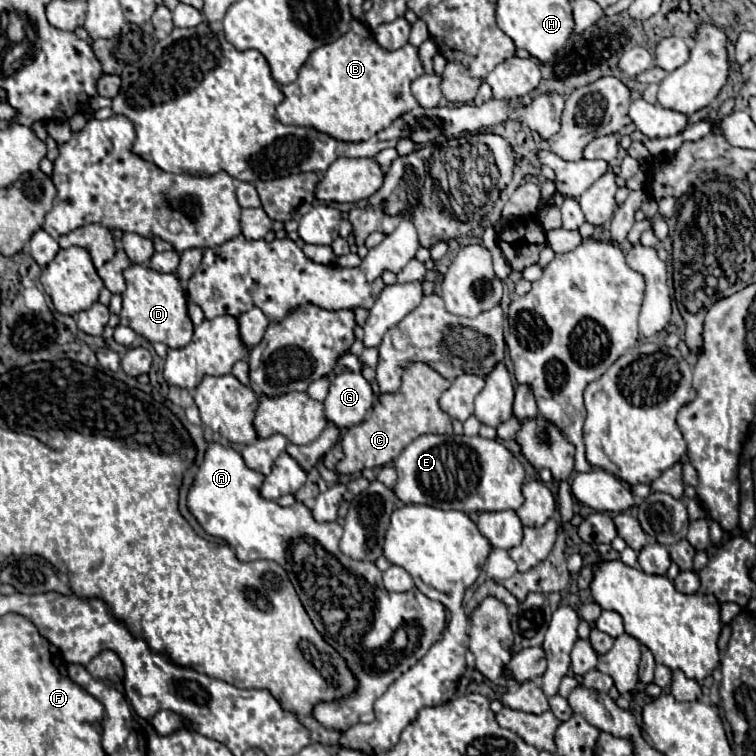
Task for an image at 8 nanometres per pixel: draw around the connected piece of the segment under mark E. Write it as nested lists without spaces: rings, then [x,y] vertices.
[[[419,435],[395,461],[395,495],[403,503],[421,503],[463,513],[519,509],[525,471],[517,457],[499,441],[467,435]]]

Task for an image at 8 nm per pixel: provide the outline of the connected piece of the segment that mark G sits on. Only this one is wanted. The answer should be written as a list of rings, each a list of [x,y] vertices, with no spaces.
[[[345,371],[331,379],[329,393],[325,397],[325,417],[341,427],[353,427],[363,421],[373,405],[371,385],[361,373]]]

